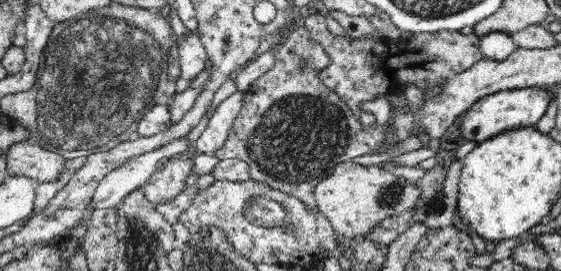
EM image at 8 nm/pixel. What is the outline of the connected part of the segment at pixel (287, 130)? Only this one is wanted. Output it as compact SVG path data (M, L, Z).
M306 27L291 32L279 48L275 65L261 75L259 81L263 87L255 87L255 83L252 83L244 93L243 107L231 127L227 142L213 155L219 160L237 158L244 161L249 167L250 180L288 193L315 209L314 190L319 182L330 177L333 168L354 157L374 154L383 147L387 148L389 137L393 135L393 119L382 125L361 124L351 107L322 83L318 73L328 65L328 53L311 37Z

